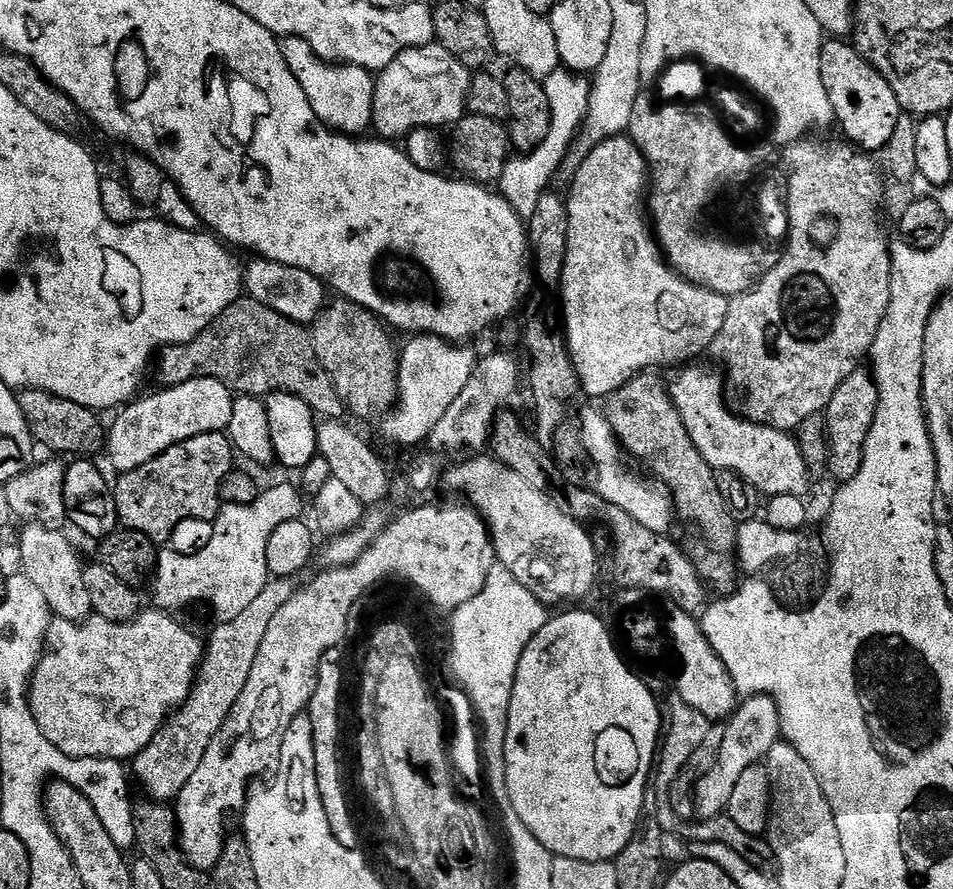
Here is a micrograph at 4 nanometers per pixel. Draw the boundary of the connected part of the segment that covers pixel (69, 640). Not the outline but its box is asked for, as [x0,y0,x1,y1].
[28,610,204,762]

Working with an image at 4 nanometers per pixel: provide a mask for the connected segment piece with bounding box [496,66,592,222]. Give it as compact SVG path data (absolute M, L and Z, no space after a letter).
M562 66L552 72L542 83L546 90L547 101L551 104L551 124L548 127L546 138L537 144L532 151L509 157L506 168L502 172L502 178L496 184L503 199L509 201L511 208L526 222L534 216L540 196L551 187L550 182L555 181L559 175L560 166L571 151L575 139L584 125L584 120L588 116L589 98L592 93L591 81L587 77L569 72Z

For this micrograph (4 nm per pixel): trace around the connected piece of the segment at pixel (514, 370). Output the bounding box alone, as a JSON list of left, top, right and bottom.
[430,352,520,452]

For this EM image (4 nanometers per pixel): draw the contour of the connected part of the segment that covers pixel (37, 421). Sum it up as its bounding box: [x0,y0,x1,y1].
[16,388,106,458]

